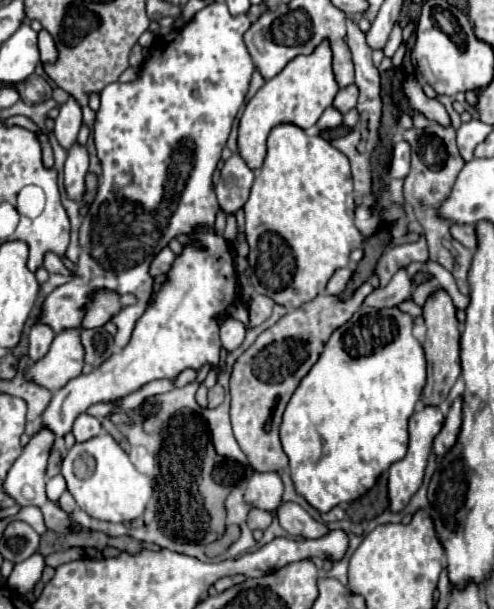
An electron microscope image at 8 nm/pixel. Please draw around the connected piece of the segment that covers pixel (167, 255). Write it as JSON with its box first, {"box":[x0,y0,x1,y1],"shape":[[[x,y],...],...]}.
{"box":[151,248,175,276],"shape":[[[163,248],[163,250],[155,256],[155,260],[153,260],[153,264],[151,264],[151,276],[167,274],[167,272],[171,270],[173,258],[175,258],[175,254],[173,254],[169,248]]]}

